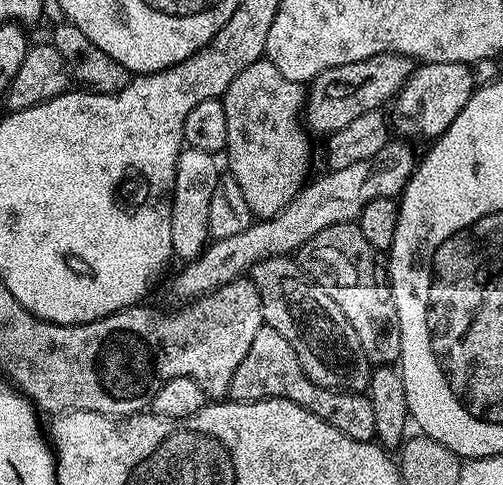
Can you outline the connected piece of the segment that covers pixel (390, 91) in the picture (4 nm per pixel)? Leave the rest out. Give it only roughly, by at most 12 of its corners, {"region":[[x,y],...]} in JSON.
{"region":[[383,52],[318,74],[303,123],[331,134],[383,109],[411,56]]}

